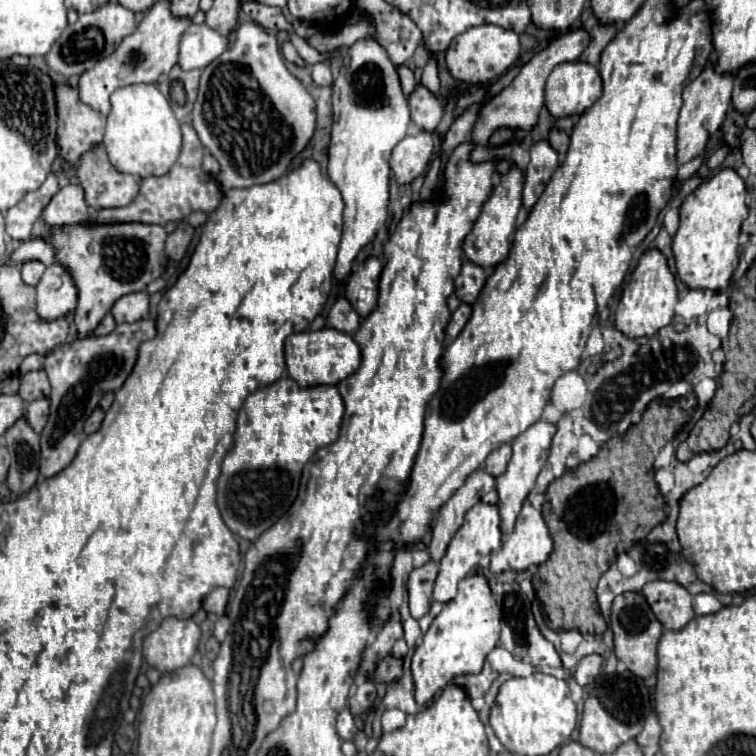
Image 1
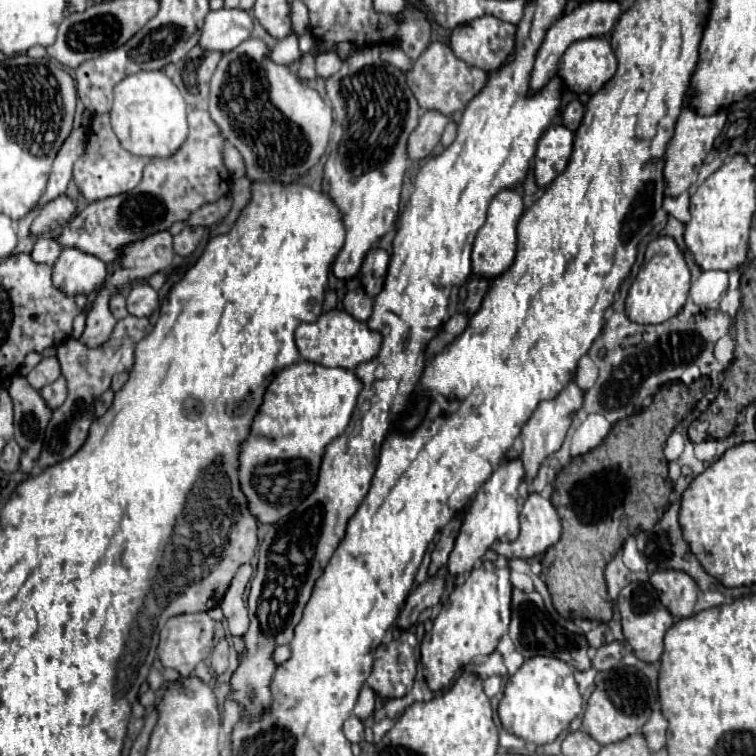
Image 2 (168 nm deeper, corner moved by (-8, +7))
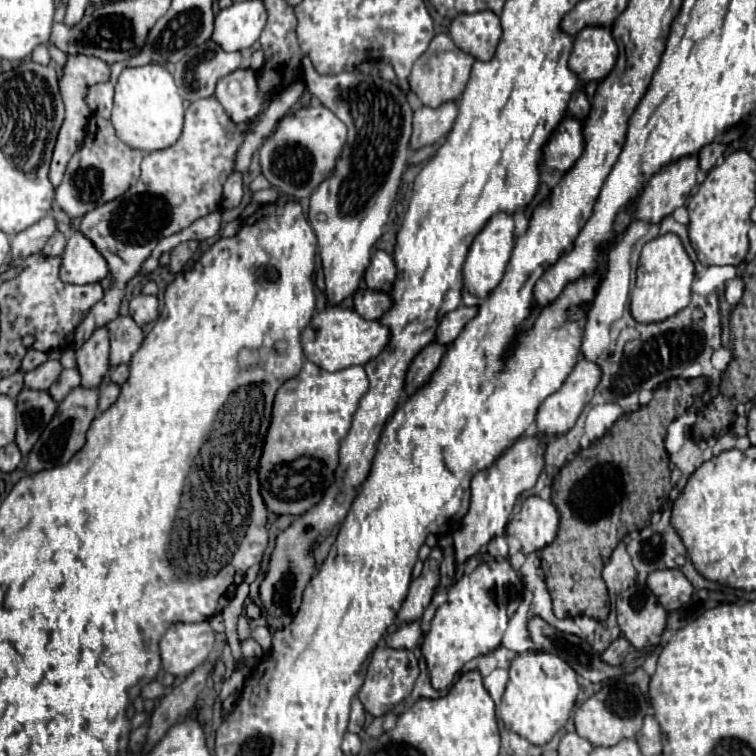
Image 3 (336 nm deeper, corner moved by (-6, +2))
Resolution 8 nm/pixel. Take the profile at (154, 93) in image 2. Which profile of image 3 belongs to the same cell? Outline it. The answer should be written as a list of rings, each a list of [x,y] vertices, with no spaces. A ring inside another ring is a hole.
[[[158,65],[126,67],[116,83],[112,125],[116,135],[130,147],[140,151],[156,151],[174,145],[182,133],[184,123],[184,99],[180,97],[172,73]]]

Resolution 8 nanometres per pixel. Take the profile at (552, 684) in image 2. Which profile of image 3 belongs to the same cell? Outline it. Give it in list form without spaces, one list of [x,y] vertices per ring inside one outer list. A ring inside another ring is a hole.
[[[524,651],[510,663],[510,679],[502,697],[500,715],[504,725],[534,745],[548,743],[568,721],[578,695],[576,671],[558,655],[544,651]]]

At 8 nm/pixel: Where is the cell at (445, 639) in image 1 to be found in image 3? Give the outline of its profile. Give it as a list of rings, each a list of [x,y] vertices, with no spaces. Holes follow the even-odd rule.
[[[508,560],[496,563],[496,567],[491,569],[488,563],[480,563],[476,567],[474,573],[470,575],[464,575],[460,581],[456,581],[450,591],[448,591],[448,599],[444,605],[440,605],[436,609],[436,615],[430,623],[430,631],[424,635],[424,641],[422,641],[422,655],[428,663],[428,671],[430,671],[430,679],[432,679],[432,687],[434,689],[448,689],[454,681],[454,675],[464,667],[464,663],[468,663],[470,659],[478,657],[478,655],[486,655],[486,653],[492,653],[496,647],[500,647],[500,641],[502,641],[502,635],[508,626],[508,617],[510,614],[514,614],[518,609],[518,603],[522,601],[524,597],[524,583],[522,583],[522,577],[518,575],[518,571],[513,569]],[[494,591],[498,591],[498,597],[508,597],[508,615],[506,611],[500,611],[498,609],[498,603],[494,599]]]

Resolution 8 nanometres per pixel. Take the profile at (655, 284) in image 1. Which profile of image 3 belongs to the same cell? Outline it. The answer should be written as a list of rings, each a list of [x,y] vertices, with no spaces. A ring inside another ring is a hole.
[[[666,233],[648,241],[638,259],[636,285],[630,295],[632,317],[638,323],[656,323],[676,315],[690,303],[692,281],[694,281],[694,263],[688,257],[678,235]]]

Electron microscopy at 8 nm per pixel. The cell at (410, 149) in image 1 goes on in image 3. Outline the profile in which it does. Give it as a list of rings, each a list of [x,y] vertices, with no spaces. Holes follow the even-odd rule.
[[[456,101],[442,103],[440,107],[418,107],[414,111],[414,121],[412,121],[412,139],[410,139],[410,149],[418,149],[424,145],[434,145],[442,137],[448,135],[452,129],[454,121],[458,115],[458,105]]]

